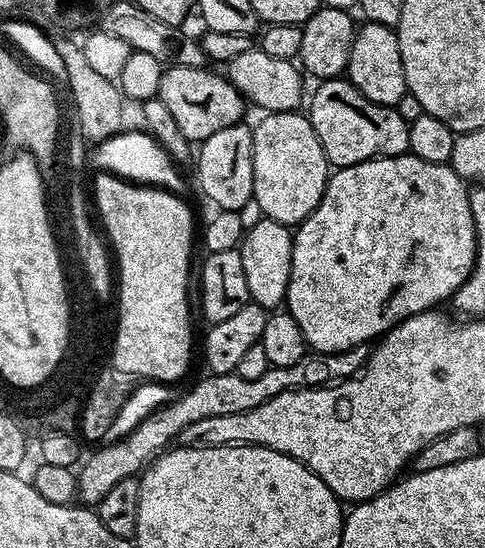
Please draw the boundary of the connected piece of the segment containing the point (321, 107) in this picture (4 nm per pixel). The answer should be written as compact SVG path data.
M347 77L326 78L319 83L316 91L311 91L310 101L306 106L306 116L312 121L314 132L322 144L322 152L327 156L329 163L333 167L353 166L362 164L371 158L397 158L399 154L409 153L408 149L408 124L398 116L398 112L391 106L374 104L354 88Z

